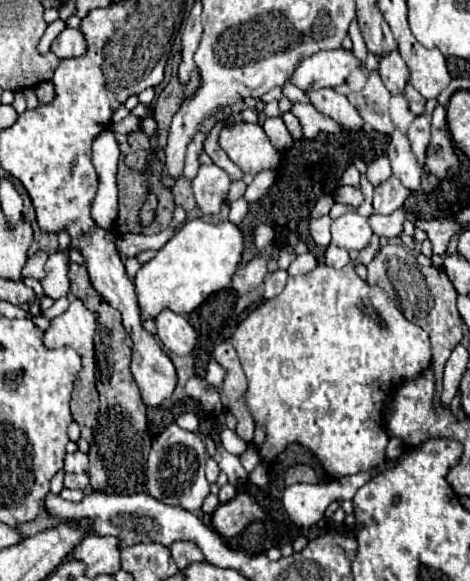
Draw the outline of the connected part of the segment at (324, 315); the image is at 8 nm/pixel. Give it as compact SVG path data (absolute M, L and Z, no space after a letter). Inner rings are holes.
M353 263L345 269L333 269L317 265L313 271L297 277L289 277L281 295L263 301L245 321L235 329L231 343L239 353L247 381L257 381L265 389L273 389L281 401L259 401L257 409L251 409L255 423L267 427L267 439L261 447L261 461L269 465L291 441L299 441L313 451L323 463L325 471L333 477L345 477L359 471L369 471L385 461L387 433L383 423L381 405L389 399L389 393L409 377L417 377L421 369L431 367L429 335L407 321L401 311L381 293L381 289L365 283L353 269ZM359 305L373 305L375 311L387 321L387 329L381 329L371 317L359 311Z

